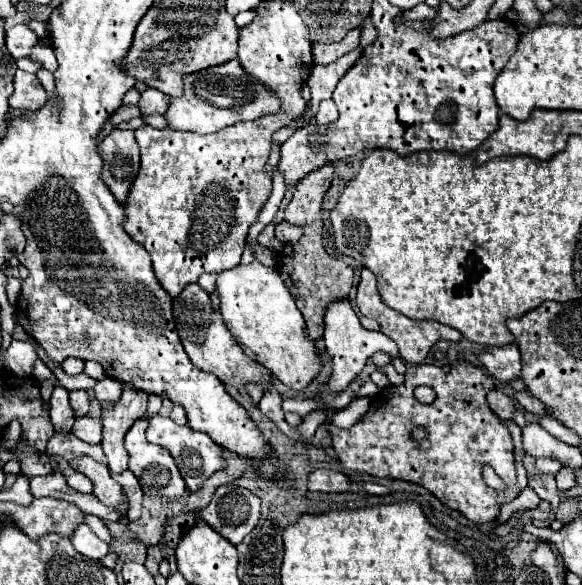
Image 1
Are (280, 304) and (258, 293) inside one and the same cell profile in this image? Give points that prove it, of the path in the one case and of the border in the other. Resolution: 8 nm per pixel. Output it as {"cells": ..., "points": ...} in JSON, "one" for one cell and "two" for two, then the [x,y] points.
{"cells":"one","points":[[269,301]]}

